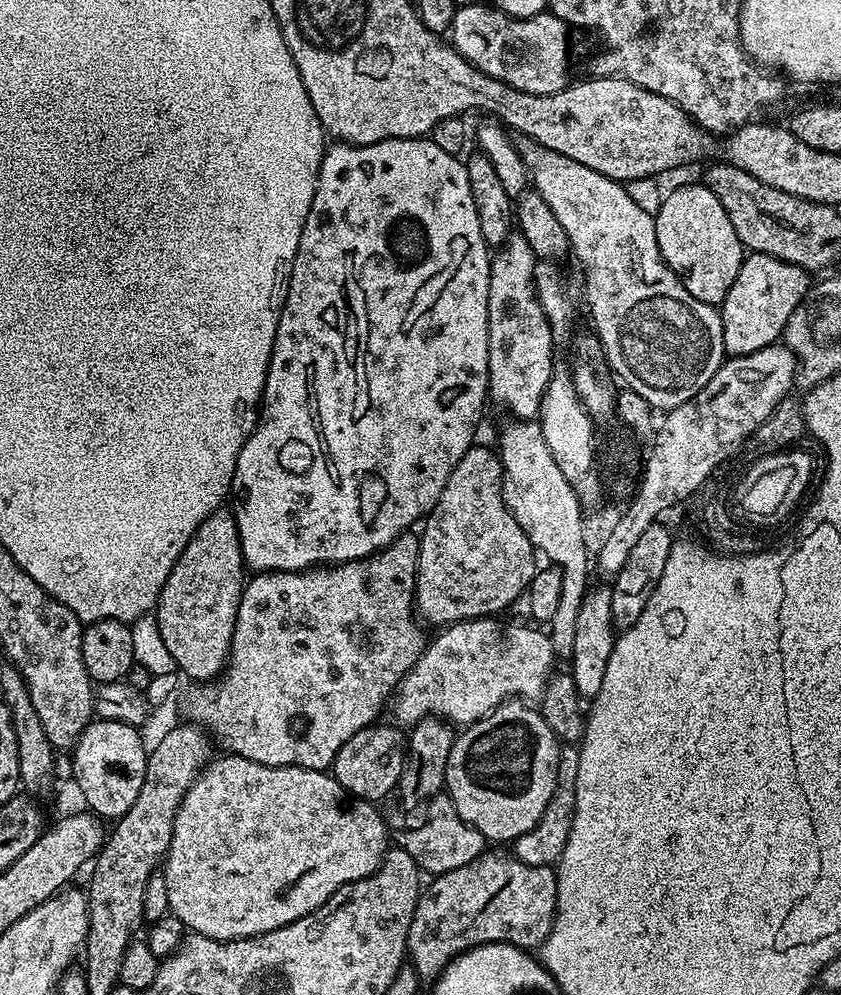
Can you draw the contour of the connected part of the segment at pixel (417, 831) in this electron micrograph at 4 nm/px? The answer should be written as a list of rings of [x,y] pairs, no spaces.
[[[441,794],[432,797],[423,806],[417,807],[404,821],[400,824],[400,829],[395,829],[394,840],[399,847],[407,850],[408,853],[414,858],[414,862],[425,873],[439,874],[441,872],[449,872],[450,870],[458,870],[458,866],[466,866],[470,862],[474,862],[478,857],[485,855],[486,841],[483,834],[474,826],[470,826],[458,814],[458,810],[454,806],[451,796]]]

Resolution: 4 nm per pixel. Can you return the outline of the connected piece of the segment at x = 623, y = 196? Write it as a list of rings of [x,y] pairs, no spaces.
[[[516,140],[516,149],[528,167],[530,184],[535,192],[546,198],[546,206],[554,210],[562,230],[566,230],[571,255],[584,267],[588,283],[588,308],[592,311],[594,334],[604,347],[605,361],[617,377],[625,380],[631,391],[637,392],[653,410],[677,408],[695,400],[710,378],[726,359],[722,342],[722,322],[719,311],[706,302],[698,302],[686,286],[670,270],[658,250],[655,215],[647,213],[627,194],[618,180],[598,174],[562,154],[552,152],[534,140]]]

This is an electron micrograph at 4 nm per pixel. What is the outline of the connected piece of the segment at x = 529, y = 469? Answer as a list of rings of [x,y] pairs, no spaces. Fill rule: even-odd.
[[[513,419],[500,432],[500,448],[498,455],[500,465],[504,468],[504,501],[506,506],[514,514],[518,526],[530,538],[533,548],[537,553],[549,556],[551,563],[561,569],[562,592],[558,603],[558,610],[550,623],[550,635],[552,637],[552,649],[557,657],[571,657],[578,630],[578,614],[584,605],[584,597],[590,591],[588,585],[588,564],[590,568],[590,552],[584,549],[584,516],[580,499],[576,497],[576,491],[566,482],[566,474],[554,462],[554,454],[550,454],[550,446],[546,446],[546,438],[542,438],[542,426],[536,420]]]

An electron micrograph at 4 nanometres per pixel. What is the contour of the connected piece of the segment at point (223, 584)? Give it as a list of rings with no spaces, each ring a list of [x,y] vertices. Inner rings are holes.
[[[217,510],[209,514],[198,526],[196,533],[190,538],[186,550],[174,562],[174,570],[170,570],[170,578],[166,578],[166,586],[162,586],[162,594],[158,598],[154,615],[158,622],[158,631],[162,633],[162,642],[170,650],[177,669],[185,672],[192,682],[211,682],[221,675],[224,665],[228,663],[228,651],[234,638],[234,626],[238,618],[240,596],[244,593],[246,583],[246,565],[240,549],[240,535],[236,520],[231,511]]]

